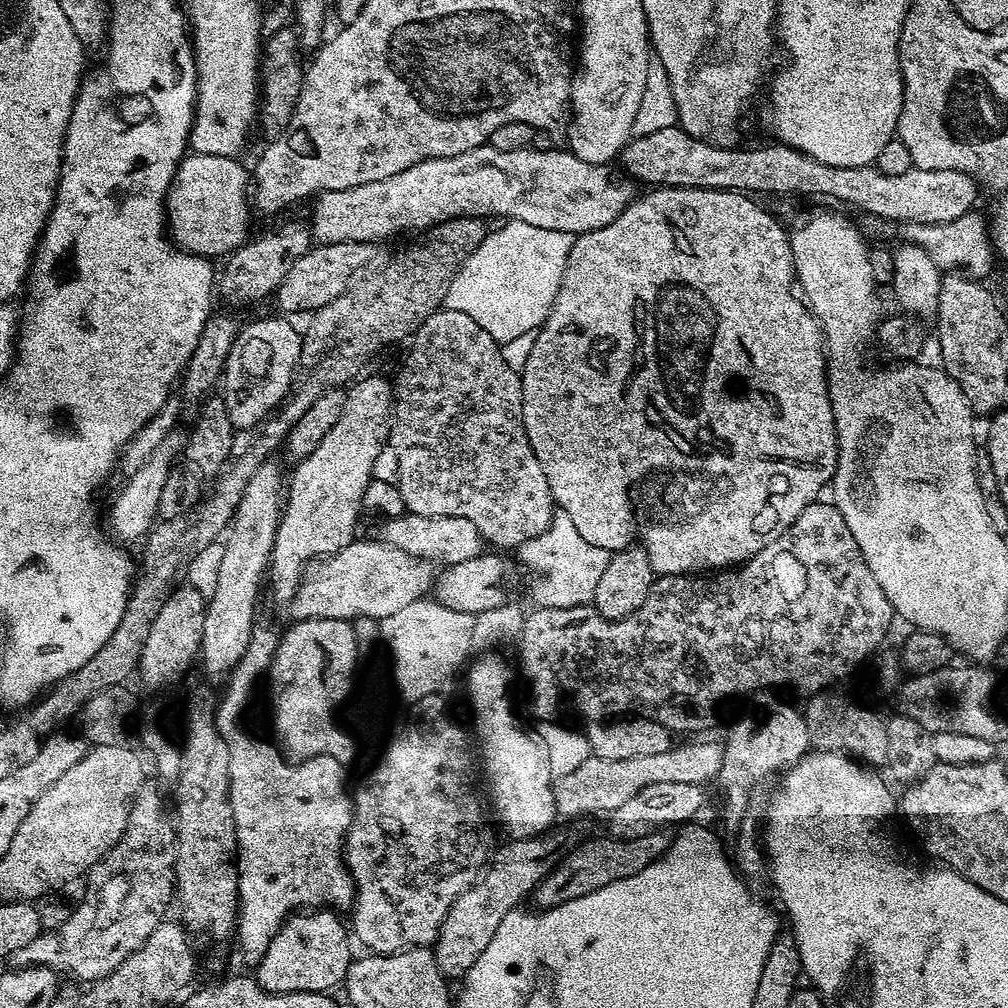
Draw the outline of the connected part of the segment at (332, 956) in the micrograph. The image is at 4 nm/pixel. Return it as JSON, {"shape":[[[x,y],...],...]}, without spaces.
{"shape":[[[308,910],[305,916],[300,914],[289,915],[288,919],[280,925],[276,937],[270,942],[266,954],[260,963],[255,965],[254,979],[265,992],[279,994],[281,992],[328,992],[332,987],[343,985],[344,975],[348,973],[349,966],[354,959],[354,951],[348,945],[350,932],[339,920],[337,913],[332,910]]]}

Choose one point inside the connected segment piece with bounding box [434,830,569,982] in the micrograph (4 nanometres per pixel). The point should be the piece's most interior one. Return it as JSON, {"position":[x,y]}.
{"position":[517,867]}

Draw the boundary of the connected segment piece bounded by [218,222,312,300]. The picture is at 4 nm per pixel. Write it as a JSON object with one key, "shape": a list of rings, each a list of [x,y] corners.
{"shape":[[[294,222],[284,225],[279,232],[268,234],[251,242],[240,245],[229,255],[229,260],[220,276],[218,276],[218,290],[228,296],[260,300],[275,293],[283,282],[287,272],[294,262],[312,246],[312,236],[309,229]]]}

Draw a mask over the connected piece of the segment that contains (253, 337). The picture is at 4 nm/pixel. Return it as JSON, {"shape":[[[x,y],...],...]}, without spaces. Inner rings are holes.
{"shape":[[[280,319],[258,320],[245,328],[243,325],[237,331],[235,344],[224,362],[222,397],[226,413],[236,430],[250,429],[259,424],[289,395],[293,387],[292,375],[296,372],[296,363],[300,364],[302,360],[301,333],[295,323]]]}

